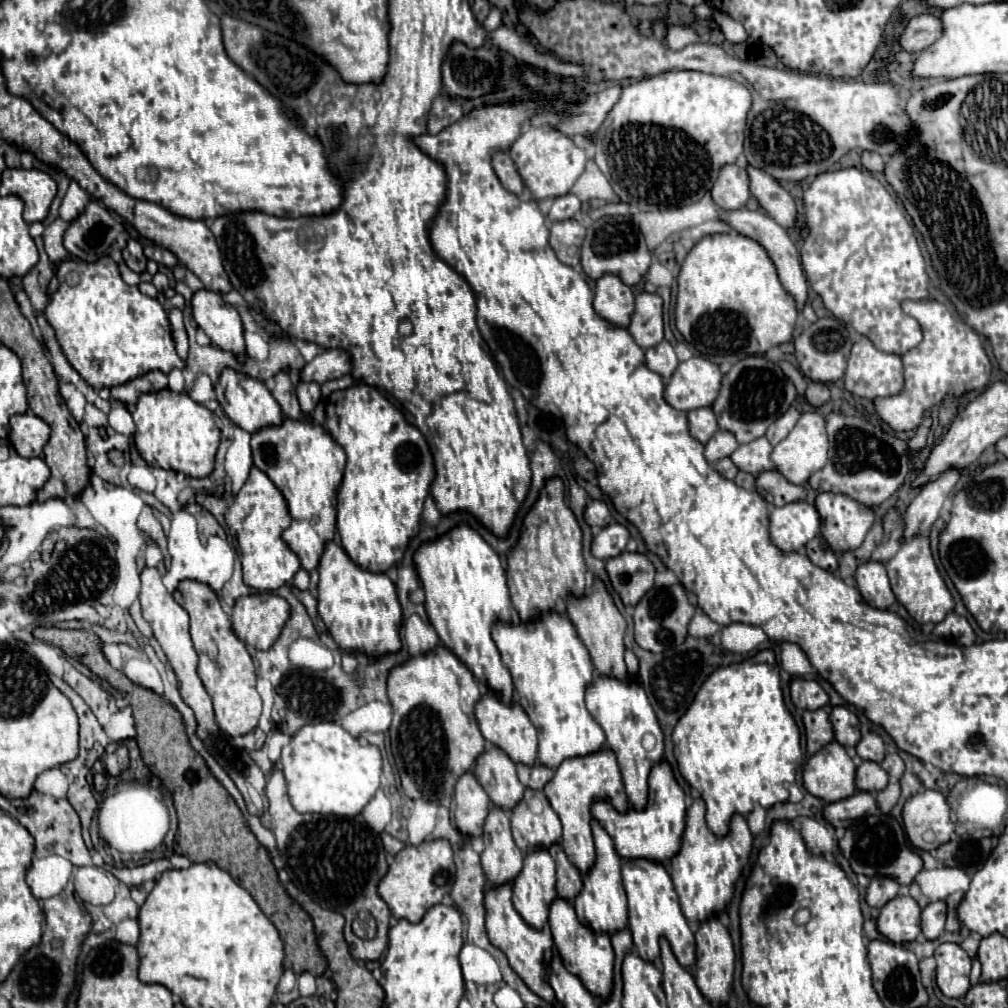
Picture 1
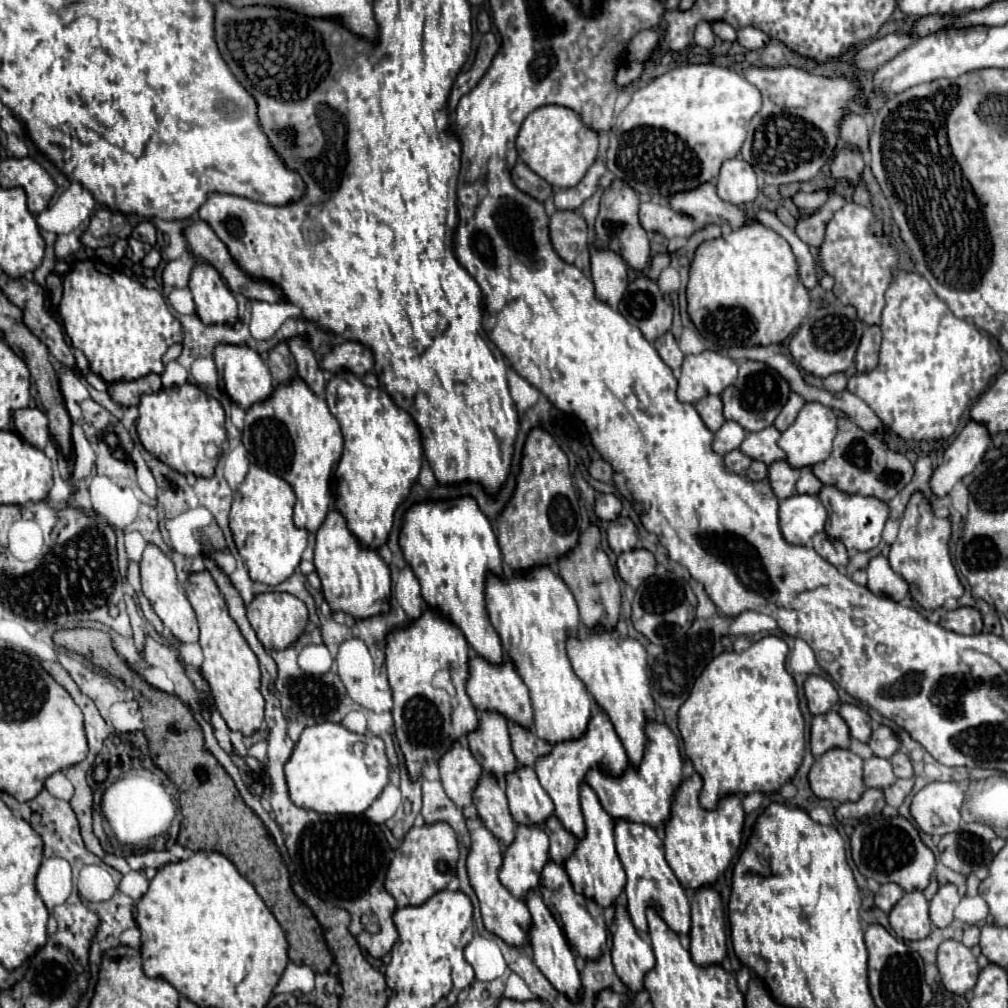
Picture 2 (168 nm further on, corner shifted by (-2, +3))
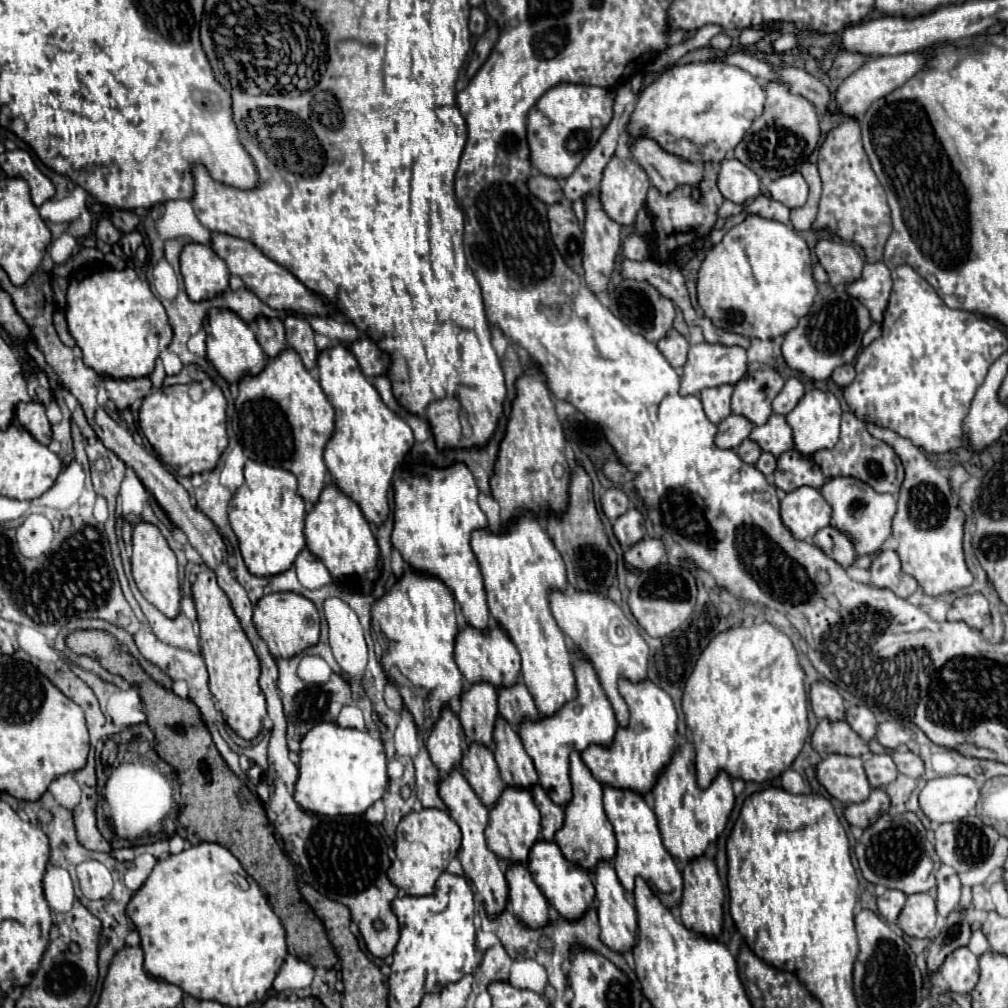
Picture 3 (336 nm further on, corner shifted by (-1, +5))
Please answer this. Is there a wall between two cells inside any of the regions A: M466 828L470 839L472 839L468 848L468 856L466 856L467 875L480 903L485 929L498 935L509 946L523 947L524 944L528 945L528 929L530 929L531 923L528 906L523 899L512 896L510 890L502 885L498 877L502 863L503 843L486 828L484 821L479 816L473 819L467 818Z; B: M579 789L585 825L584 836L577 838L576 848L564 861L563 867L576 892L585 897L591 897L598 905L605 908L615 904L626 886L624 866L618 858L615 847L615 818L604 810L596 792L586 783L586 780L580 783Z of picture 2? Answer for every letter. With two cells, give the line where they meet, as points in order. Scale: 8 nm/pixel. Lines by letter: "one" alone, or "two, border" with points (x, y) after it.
A: one
B: one

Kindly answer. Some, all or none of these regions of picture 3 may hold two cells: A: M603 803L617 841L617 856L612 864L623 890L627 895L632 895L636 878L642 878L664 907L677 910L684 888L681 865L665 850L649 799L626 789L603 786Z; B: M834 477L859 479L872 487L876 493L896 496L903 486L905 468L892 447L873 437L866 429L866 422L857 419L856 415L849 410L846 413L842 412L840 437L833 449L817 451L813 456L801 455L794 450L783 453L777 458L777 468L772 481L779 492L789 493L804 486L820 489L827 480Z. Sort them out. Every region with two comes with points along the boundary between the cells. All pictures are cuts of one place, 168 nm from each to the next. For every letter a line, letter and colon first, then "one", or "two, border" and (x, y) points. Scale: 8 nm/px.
A: one
B: two, border (812, 456), (811, 458), (827, 479)

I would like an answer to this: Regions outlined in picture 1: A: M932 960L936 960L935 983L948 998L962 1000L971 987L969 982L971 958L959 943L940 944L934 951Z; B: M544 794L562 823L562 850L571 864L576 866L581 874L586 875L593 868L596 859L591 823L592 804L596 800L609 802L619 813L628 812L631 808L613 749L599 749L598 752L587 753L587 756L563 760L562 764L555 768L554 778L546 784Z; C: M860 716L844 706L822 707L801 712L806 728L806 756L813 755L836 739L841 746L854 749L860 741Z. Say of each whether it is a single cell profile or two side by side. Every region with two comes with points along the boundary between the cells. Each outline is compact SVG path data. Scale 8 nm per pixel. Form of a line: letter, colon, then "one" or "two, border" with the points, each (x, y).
A: one
B: one
C: two, border (829, 710), (828, 719), (832, 726), (834, 738)

